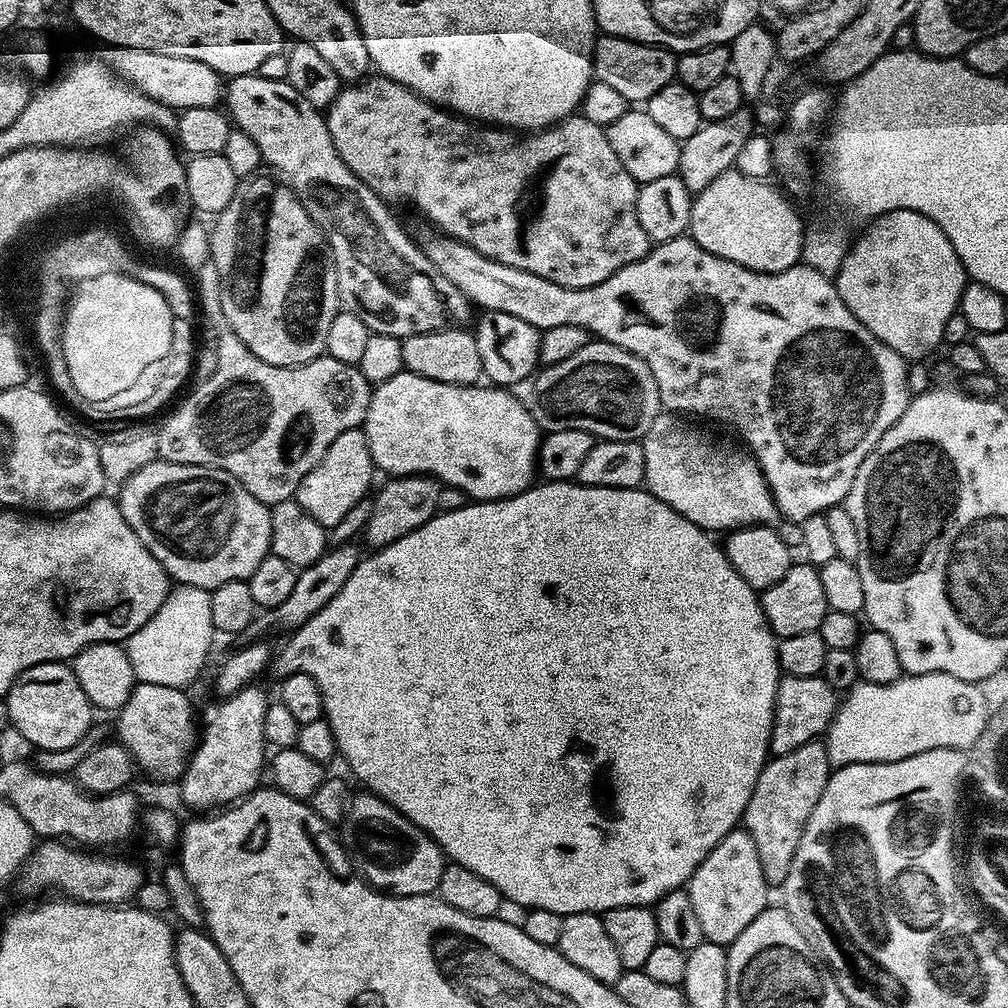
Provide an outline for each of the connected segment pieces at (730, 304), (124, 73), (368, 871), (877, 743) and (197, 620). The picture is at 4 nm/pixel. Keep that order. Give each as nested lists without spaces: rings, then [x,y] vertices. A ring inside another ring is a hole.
[[[431,235],[422,240],[426,258],[430,258],[430,262],[434,262],[438,270],[442,270],[445,278],[454,282],[458,290],[462,290],[469,305],[476,307],[477,304],[484,312],[514,314],[514,318],[522,318],[522,322],[530,322],[530,326],[541,330],[550,326],[582,326],[588,333],[595,334],[607,344],[625,348],[628,352],[633,352],[639,360],[646,362],[650,374],[654,374],[660,403],[669,413],[679,414],[684,418],[701,416],[704,420],[717,420],[718,423],[733,428],[748,443],[747,451],[760,463],[762,474],[772,491],[776,511],[783,519],[785,516],[786,519],[792,520],[788,522],[799,522],[811,516],[819,516],[830,508],[843,505],[850,486],[858,474],[858,466],[866,462],[870,450],[874,450],[882,434],[886,434],[886,430],[890,430],[890,426],[894,426],[894,422],[902,418],[908,405],[909,361],[894,350],[890,350],[890,346],[886,346],[878,338],[874,338],[874,334],[870,334],[870,330],[866,330],[866,326],[862,326],[862,322],[858,322],[858,318],[850,314],[846,302],[842,302],[838,294],[835,283],[803,262],[781,272],[755,272],[746,266],[738,266],[738,262],[730,262],[726,258],[718,258],[718,254],[710,254],[710,250],[698,246],[695,240],[683,235],[657,243],[638,262],[630,266],[622,266],[622,270],[610,274],[606,282],[598,282],[594,286],[585,288],[567,288],[558,286],[538,274],[530,274],[530,270],[518,270],[514,266],[506,266],[502,262],[486,258],[481,252],[461,240],[454,239],[453,236]]]
[[[108,46],[103,50],[105,51],[102,53],[103,59],[116,69],[122,79],[167,108],[173,110],[194,106],[215,108],[225,95],[225,81],[219,72],[206,66],[206,62],[194,62],[194,58],[177,58],[174,54],[154,54],[154,50],[134,50],[115,46]]]
[[[361,791],[361,796],[353,795],[344,811],[344,819],[338,825],[338,836],[342,841],[345,853],[352,861],[352,867],[367,883],[377,890],[383,890],[390,896],[427,896],[435,893],[438,882],[442,878],[442,870],[446,857],[421,828],[414,826],[410,818],[406,818],[394,806],[390,806],[380,796]]]
[[[927,672],[921,676],[905,675],[893,684],[866,684],[857,682],[839,701],[835,716],[828,726],[823,741],[833,769],[862,762],[894,762],[922,754],[935,748],[968,750],[978,741],[990,711],[977,685],[971,680],[954,678],[945,672]]]
[[[173,587],[154,618],[128,636],[126,647],[130,666],[139,683],[187,689],[188,684],[195,682],[212,648],[211,597],[211,591],[206,588]]]

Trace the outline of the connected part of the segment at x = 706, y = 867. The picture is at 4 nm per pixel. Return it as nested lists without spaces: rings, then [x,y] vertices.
[[[733,830],[726,834],[726,838],[722,838],[722,842],[718,842],[718,846],[714,846],[714,850],[710,850],[710,854],[706,854],[706,858],[694,870],[694,874],[688,879],[686,890],[690,894],[690,903],[698,914],[698,923],[702,926],[705,941],[725,946],[733,944],[738,934],[742,934],[742,930],[746,930],[746,926],[750,926],[750,922],[754,922],[754,918],[758,918],[758,914],[770,904],[770,886],[762,874],[762,862],[758,862],[754,838],[750,838],[750,834],[743,830]]]

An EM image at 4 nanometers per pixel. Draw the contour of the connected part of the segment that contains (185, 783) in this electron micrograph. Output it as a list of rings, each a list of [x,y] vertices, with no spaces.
[[[251,682],[238,694],[223,697],[208,712],[208,721],[202,724],[202,735],[188,758],[188,765],[180,775],[178,787],[180,796],[188,808],[208,808],[204,810],[220,810],[244,799],[261,787],[262,777],[266,772],[266,745],[262,734],[262,722],[266,718],[266,710],[270,697],[259,688],[260,684]]]

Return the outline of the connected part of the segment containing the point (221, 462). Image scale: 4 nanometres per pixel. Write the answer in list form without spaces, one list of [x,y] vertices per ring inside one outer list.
[[[209,262],[198,269],[198,276],[198,304],[204,307],[204,316],[216,335],[217,368],[158,428],[159,459],[175,464],[197,464],[226,470],[226,474],[250,490],[254,498],[269,506],[293,499],[302,478],[306,478],[306,474],[310,474],[310,470],[322,462],[322,454],[330,450],[334,438],[338,438],[338,434],[346,434],[346,430],[363,425],[373,385],[368,383],[357,365],[338,362],[338,358],[327,354],[298,366],[270,366],[270,362],[262,362],[262,358],[254,355],[238,338],[238,334],[234,334],[226,322],[226,314],[222,314],[218,270]]]

